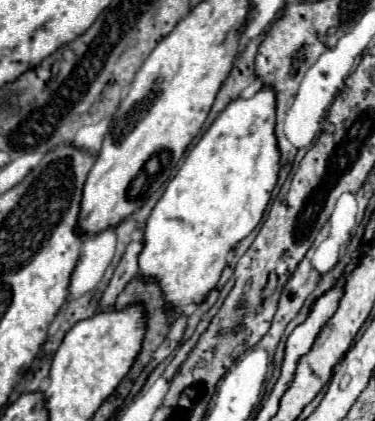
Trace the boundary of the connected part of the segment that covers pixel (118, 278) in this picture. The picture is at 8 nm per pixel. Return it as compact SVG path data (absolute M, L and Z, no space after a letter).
M131 242L127 246L127 250L125 250L121 262L119 262L119 266L115 268L115 274L113 274L109 286L103 292L103 298L99 302L101 310L111 308L115 304L117 296L121 294L121 290L129 284L129 280L133 280L137 276L137 272L139 272L139 268L137 268L137 256L139 256L141 248L143 248L143 242Z

